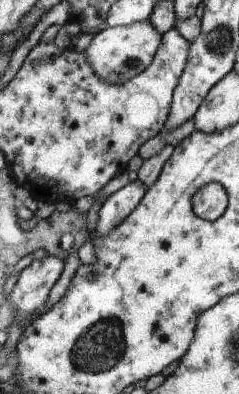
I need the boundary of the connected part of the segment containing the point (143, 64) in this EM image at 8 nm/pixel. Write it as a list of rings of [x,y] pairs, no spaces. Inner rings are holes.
[[[152,20],[140,21],[128,26],[113,26],[101,30],[86,49],[94,70],[112,84],[122,84],[143,73],[158,55],[162,45],[162,33]]]

